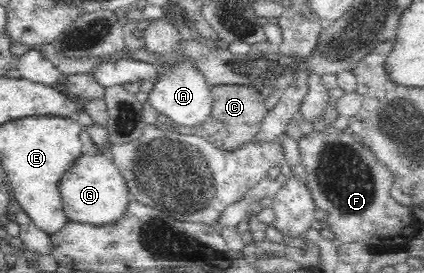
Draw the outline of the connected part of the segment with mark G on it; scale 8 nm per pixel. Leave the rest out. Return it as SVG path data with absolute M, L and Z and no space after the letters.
M86 152L75 160L71 169L59 180L58 187L67 218L95 226L113 224L119 220L125 214L131 199L128 184L111 157L94 152Z

